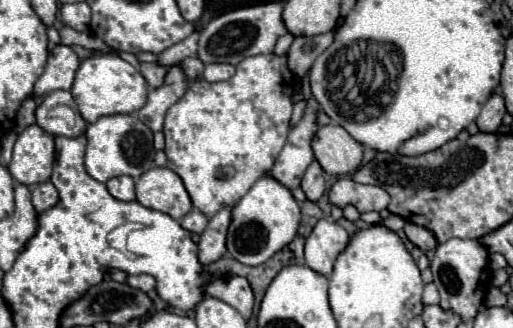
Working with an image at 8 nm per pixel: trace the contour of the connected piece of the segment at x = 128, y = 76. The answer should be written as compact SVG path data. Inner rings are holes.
M101 54L101 56L89 56L87 60L81 62L73 80L71 94L77 102L81 116L87 122L97 122L97 118L101 116L137 112L147 102L147 90L149 90L147 82L137 68L133 68L119 56Z

